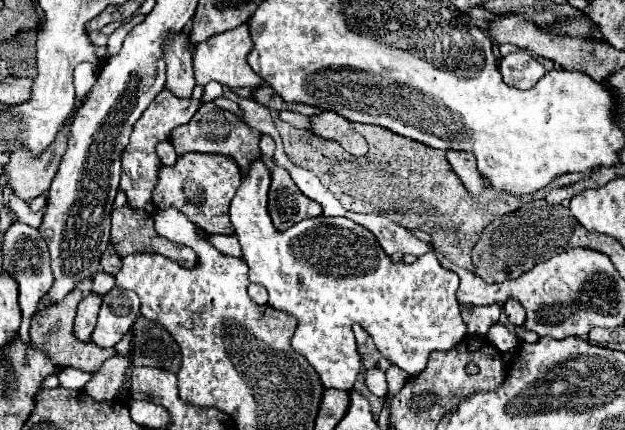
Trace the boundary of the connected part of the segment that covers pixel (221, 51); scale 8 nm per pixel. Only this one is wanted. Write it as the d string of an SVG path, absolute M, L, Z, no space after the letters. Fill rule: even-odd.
M242 24L234 30L222 32L222 34L214 34L212 38L208 38L206 42L200 42L200 46L194 48L194 78L196 84L208 84L212 80L220 82L222 86L230 86L230 88L256 88L262 86L262 78L254 74L254 70L246 64L246 54L248 50L252 50L252 40L248 34L248 26Z

